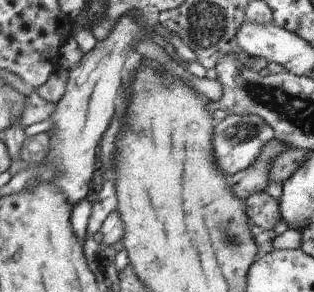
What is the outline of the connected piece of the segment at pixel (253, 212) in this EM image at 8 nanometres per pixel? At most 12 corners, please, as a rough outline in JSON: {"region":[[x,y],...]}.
{"region":[[266,191],[247,197],[250,223],[266,231],[281,219],[278,201]]}

